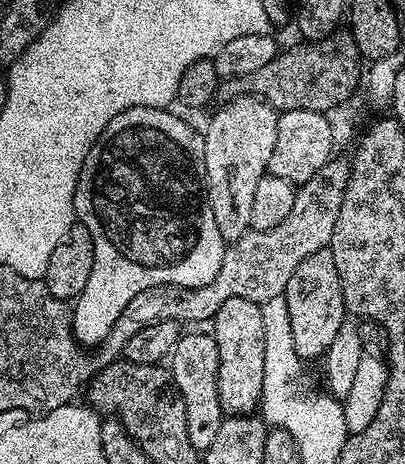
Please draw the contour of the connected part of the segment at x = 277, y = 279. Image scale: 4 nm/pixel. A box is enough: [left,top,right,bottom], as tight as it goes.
[189,158,350,321]

